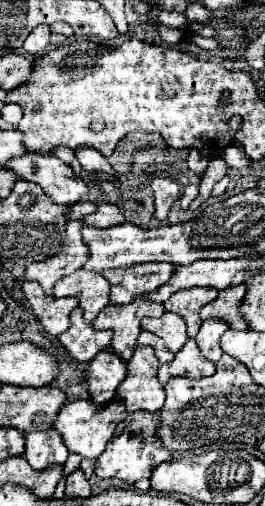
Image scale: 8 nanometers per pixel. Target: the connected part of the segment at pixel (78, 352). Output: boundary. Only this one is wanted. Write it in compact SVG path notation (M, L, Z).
M75 307L71 313L71 327L57 339L67 349L71 359L89 363L99 351L111 345L111 337L111 331L97 331L91 325L83 323L83 313L79 313L79 309Z

